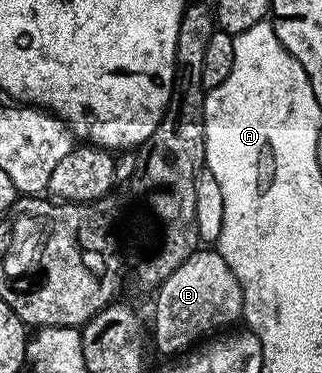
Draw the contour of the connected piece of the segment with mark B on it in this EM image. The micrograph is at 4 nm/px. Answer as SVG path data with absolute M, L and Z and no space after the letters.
M210 247L195 249L192 255L184 259L184 263L180 263L180 267L176 267L176 271L172 271L172 275L168 275L168 279L157 286L156 293L152 345L162 353L181 354L197 346L207 335L225 330L222 329L225 325L242 317L240 283L228 263L224 263L221 255Z

